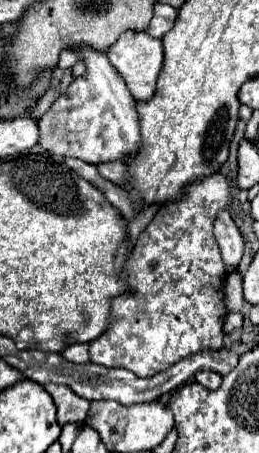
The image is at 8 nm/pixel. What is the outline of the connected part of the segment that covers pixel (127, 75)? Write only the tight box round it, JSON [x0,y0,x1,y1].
[106,31,164,101]

